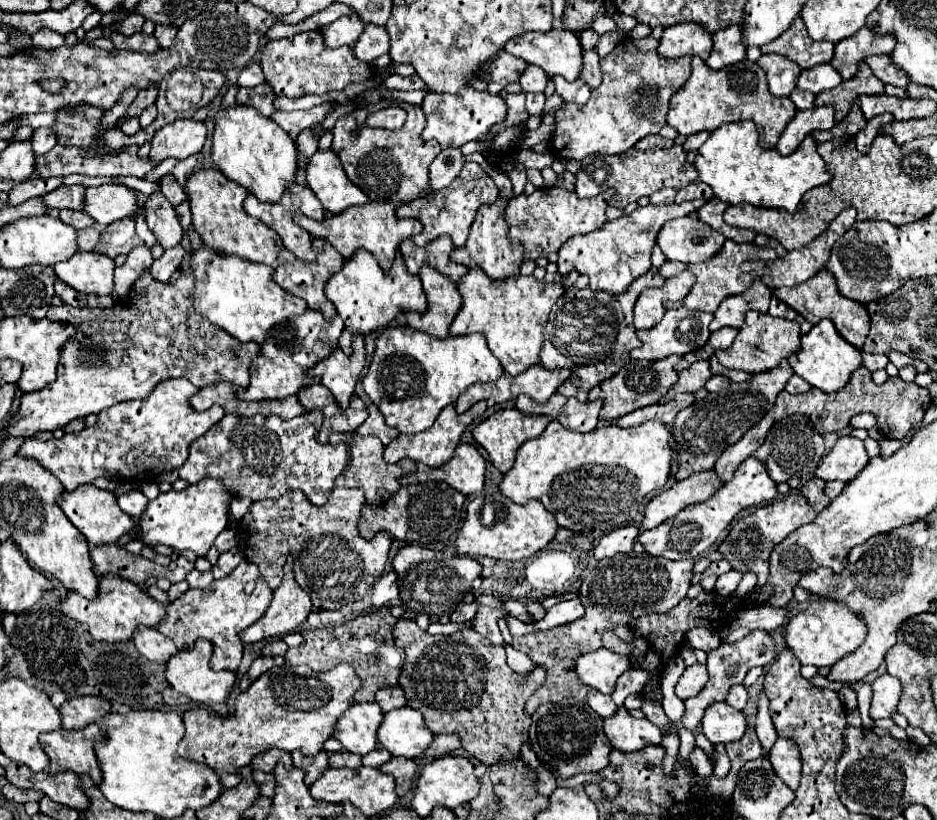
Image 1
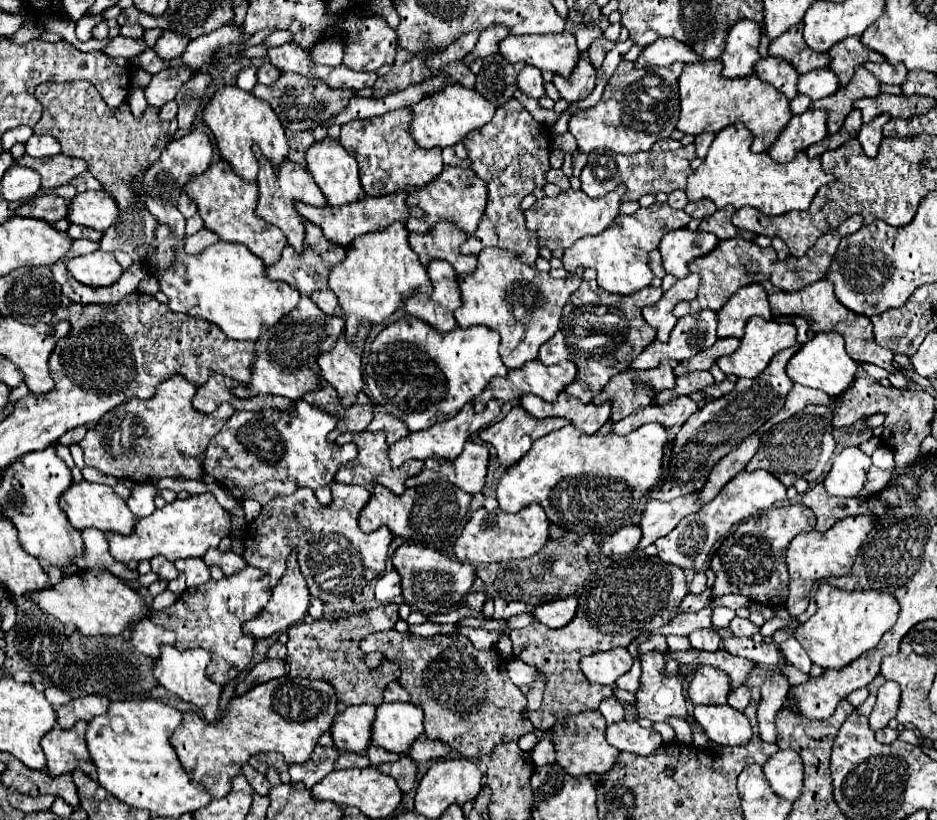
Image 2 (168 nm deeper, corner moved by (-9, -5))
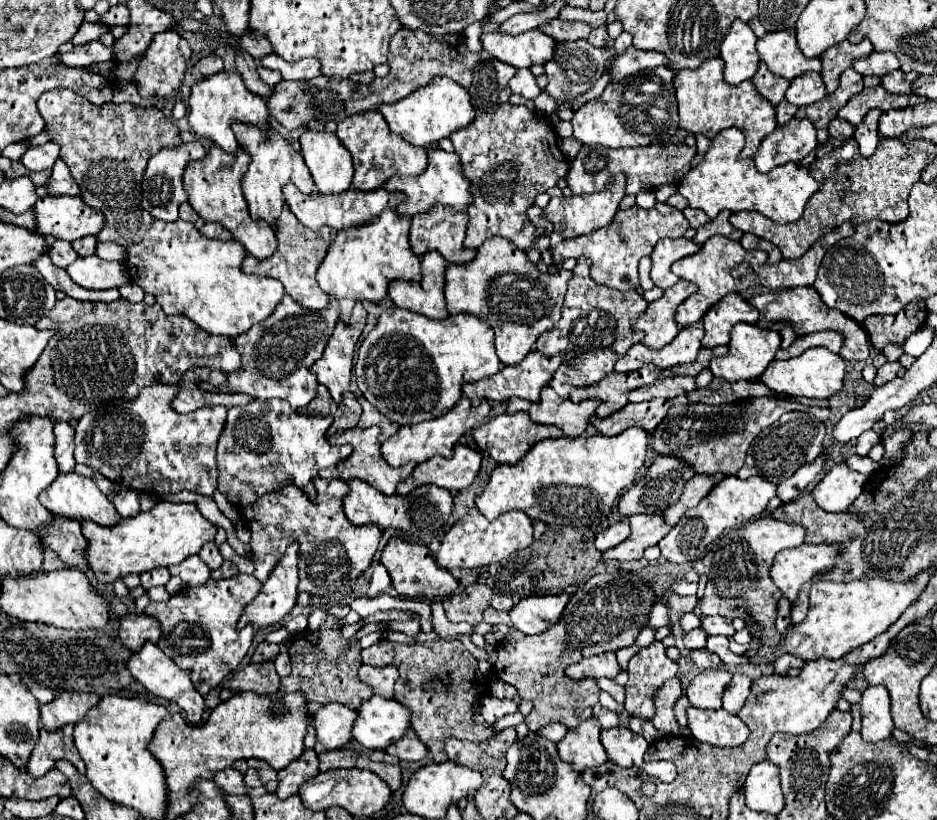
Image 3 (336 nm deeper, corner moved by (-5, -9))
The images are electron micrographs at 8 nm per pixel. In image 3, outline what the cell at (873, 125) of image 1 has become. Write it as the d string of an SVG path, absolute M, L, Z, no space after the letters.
M875 108L875 110L871 110L871 112L863 118L863 122L855 128L853 138L857 140L859 150L861 150L861 156L865 156L865 158L875 152L875 148L877 148L877 144L879 144L879 140L881 140L879 132L877 132L879 116L881 116L881 112Z

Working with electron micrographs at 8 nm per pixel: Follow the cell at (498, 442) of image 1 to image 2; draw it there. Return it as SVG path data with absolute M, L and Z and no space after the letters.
M515 406L503 420L483 428L479 432L479 438L495 446L497 458L503 468L511 468L525 456L525 452L537 438L567 424L569 422L565 418L535 420L521 406Z

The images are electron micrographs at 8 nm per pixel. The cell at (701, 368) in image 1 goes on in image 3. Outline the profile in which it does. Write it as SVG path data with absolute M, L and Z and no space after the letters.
M673 376L673 378L659 378L659 382L631 390L629 402L641 402L641 400L651 400L651 398L665 398L671 400L675 396L683 396L691 390L695 390L695 378L691 376Z

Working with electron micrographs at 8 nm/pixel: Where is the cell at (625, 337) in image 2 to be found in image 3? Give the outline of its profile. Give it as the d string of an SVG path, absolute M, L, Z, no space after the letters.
M579 258L573 270L573 278L569 282L569 290L565 294L561 320L551 330L541 334L537 340L539 342L537 348L545 356L553 356L559 352L567 356L565 368L569 374L555 374L549 386L555 388L559 396L567 398L571 388L589 386L593 382L599 382L609 372L613 372L615 362L635 342L633 324L641 316L641 312L645 312L645 308L647 308L647 300L635 290L619 292L619 290L611 290L611 288L597 284L589 276L587 258Z

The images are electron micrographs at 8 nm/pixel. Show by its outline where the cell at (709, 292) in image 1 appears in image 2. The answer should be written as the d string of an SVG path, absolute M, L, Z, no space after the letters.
M731 238L731 240L721 240L719 246L705 254L703 258L697 258L689 264L691 272L697 272L701 276L701 286L699 286L699 296L695 298L695 302L681 302L675 306L673 314L677 318L691 314L691 312L699 312L699 310L721 310L723 304L743 286L753 284L753 282L765 282L769 278L769 274L763 274L759 268L759 260L763 256L763 250L755 244L755 242L747 242L743 238Z

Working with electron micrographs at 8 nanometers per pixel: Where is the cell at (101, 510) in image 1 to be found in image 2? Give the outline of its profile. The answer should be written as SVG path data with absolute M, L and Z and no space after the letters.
M83 480L81 484L71 484L71 488L61 496L59 506L67 514L71 526L75 526L77 530L85 530L87 526L97 528L101 532L117 532L117 534L131 534L131 530L135 530L137 520L127 508L125 500L103 484L93 484L87 480Z

